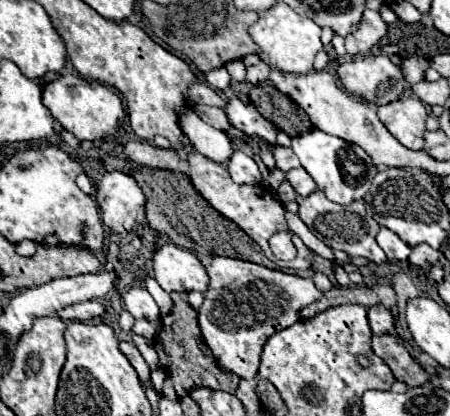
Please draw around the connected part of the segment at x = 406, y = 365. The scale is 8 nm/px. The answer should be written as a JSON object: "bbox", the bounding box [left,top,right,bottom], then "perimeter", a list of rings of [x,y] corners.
{"bbox":[373,335,429,387],"perimeter":[[[373,335],[373,351],[391,367],[395,379],[409,387],[419,387],[429,381],[429,373],[409,355],[401,337],[395,335]]]}

